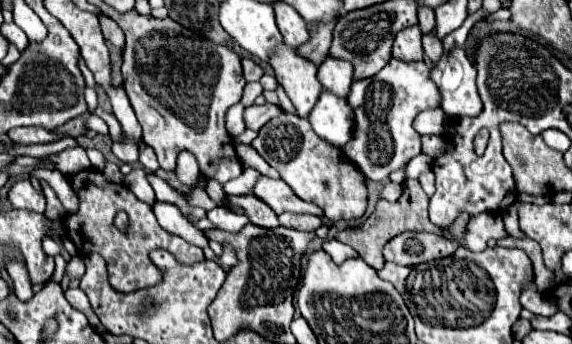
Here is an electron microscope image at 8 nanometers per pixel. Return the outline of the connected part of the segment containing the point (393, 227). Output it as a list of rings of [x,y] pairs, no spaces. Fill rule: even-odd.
[[[405,180],[405,184],[403,184],[403,194],[401,194],[401,198],[399,198],[397,202],[387,204],[385,200],[379,200],[375,212],[373,212],[361,226],[341,230],[341,232],[337,234],[337,240],[343,242],[343,244],[353,246],[353,248],[359,252],[359,256],[361,256],[371,268],[379,270],[379,268],[385,264],[383,246],[385,246],[391,238],[395,238],[397,234],[401,234],[401,232],[407,232],[407,230],[413,230],[413,232],[435,232],[435,234],[451,232],[451,234],[455,234],[455,236],[467,232],[467,216],[465,216],[465,214],[463,214],[453,226],[449,226],[449,228],[439,228],[439,226],[435,226],[435,224],[429,220],[429,216],[427,216],[427,202],[429,202],[429,196],[423,192],[421,184],[419,184],[417,180]]]

